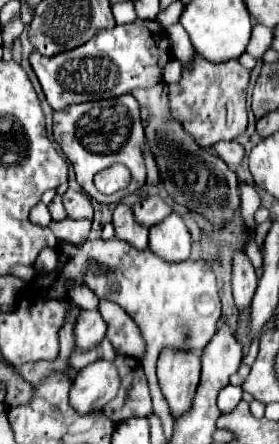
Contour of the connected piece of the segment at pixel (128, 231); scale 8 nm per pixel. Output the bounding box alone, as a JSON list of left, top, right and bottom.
[113,204,149,250]

